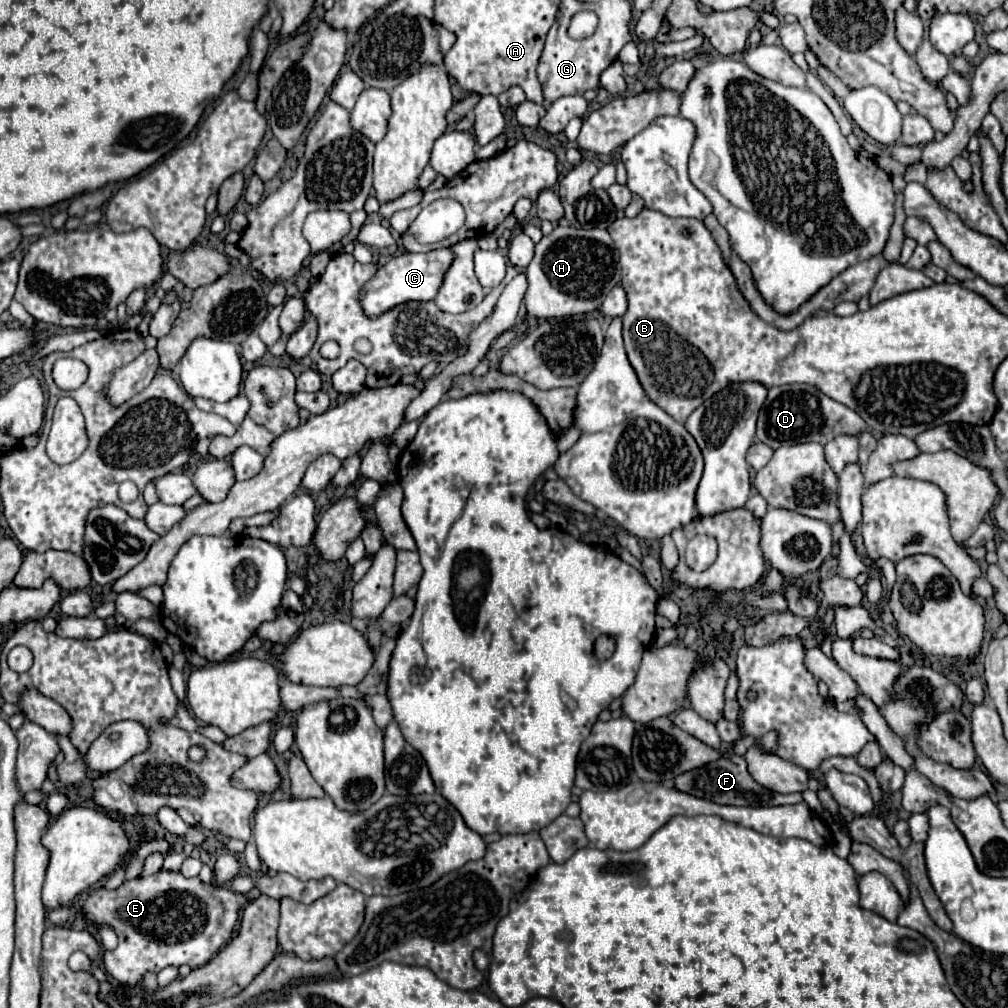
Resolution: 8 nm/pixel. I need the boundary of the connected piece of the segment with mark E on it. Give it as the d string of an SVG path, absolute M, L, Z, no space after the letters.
M158 870L152 876L126 880L120 888L112 892L98 886L80 906L80 914L96 928L108 924L116 932L118 946L116 950L104 950L102 966L108 976L130 986L136 986L146 970L158 974L166 966L182 964L188 964L190 968L200 968L218 954L218 948L222 948L226 940L232 938L230 928L222 928L222 906L218 900L214 900L214 896L210 896L210 888L206 888L200 878L184 878L180 872L172 870Z

